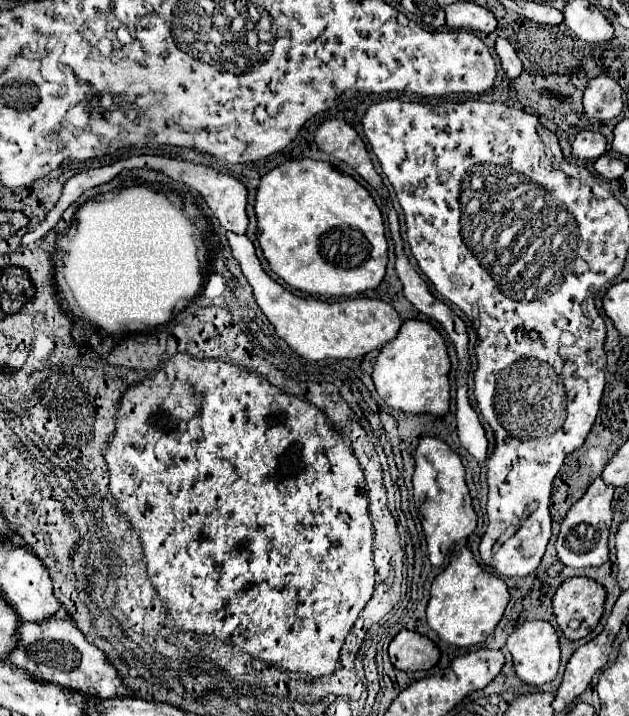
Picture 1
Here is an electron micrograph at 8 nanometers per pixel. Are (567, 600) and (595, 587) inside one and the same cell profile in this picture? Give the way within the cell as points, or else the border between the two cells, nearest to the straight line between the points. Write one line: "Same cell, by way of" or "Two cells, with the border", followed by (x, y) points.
Same cell, by way of (580, 598)

